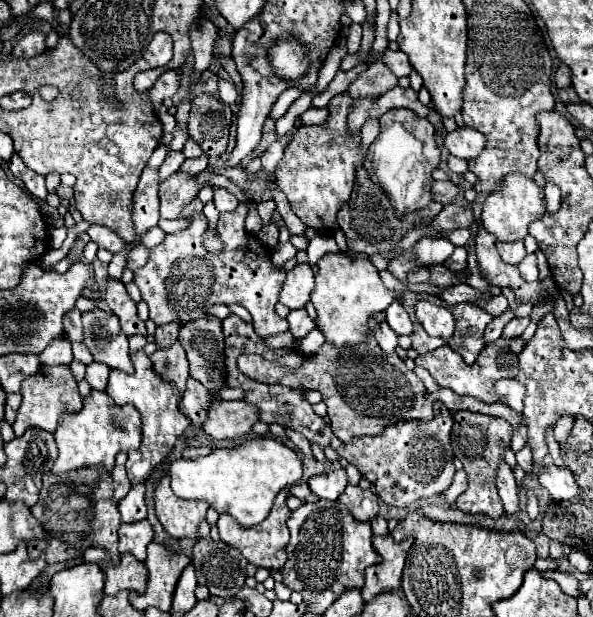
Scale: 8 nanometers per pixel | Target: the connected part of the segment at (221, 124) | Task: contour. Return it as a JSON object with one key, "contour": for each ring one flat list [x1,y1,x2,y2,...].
{"contour":[[200,93,192,99,188,135,210,157,220,157,228,145,228,129,232,123,232,111,226,103,210,93]]}

